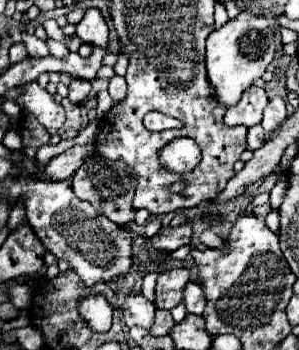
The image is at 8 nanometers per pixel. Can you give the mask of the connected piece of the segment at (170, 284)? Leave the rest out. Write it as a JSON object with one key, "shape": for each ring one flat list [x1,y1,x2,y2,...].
{"shape":[[176,267,170,271,162,271,156,283,156,307,172,309,182,301,184,287,190,281,188,267]]}

